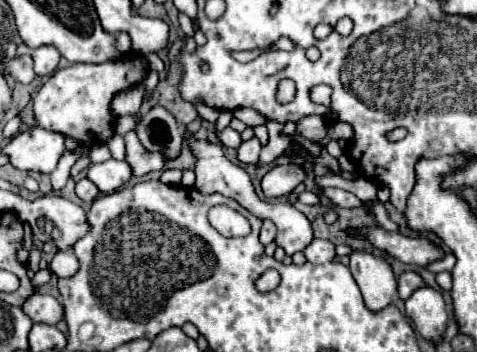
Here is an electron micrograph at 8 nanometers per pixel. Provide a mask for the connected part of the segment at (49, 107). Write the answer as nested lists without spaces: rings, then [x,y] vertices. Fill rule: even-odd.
[[[125,55],[121,61],[105,65],[75,63],[67,69],[59,69],[39,89],[33,101],[35,121],[47,131],[57,131],[61,135],[77,139],[85,147],[105,143],[113,135],[113,113],[111,113],[113,95],[143,81],[145,75],[147,75],[145,59],[129,55]]]

